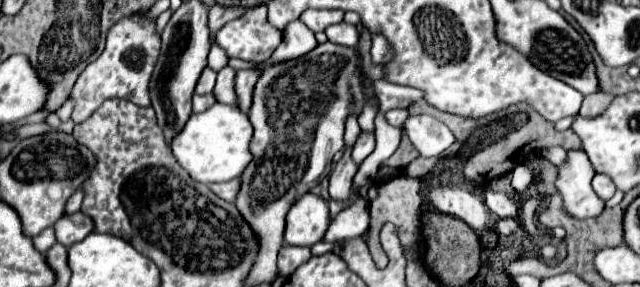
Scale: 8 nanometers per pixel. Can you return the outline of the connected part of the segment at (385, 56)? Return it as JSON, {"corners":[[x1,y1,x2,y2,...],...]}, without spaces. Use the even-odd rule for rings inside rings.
{"corners":[[375,35,371,41,371,61,373,63,387,63,391,59,391,49,383,35]]}

